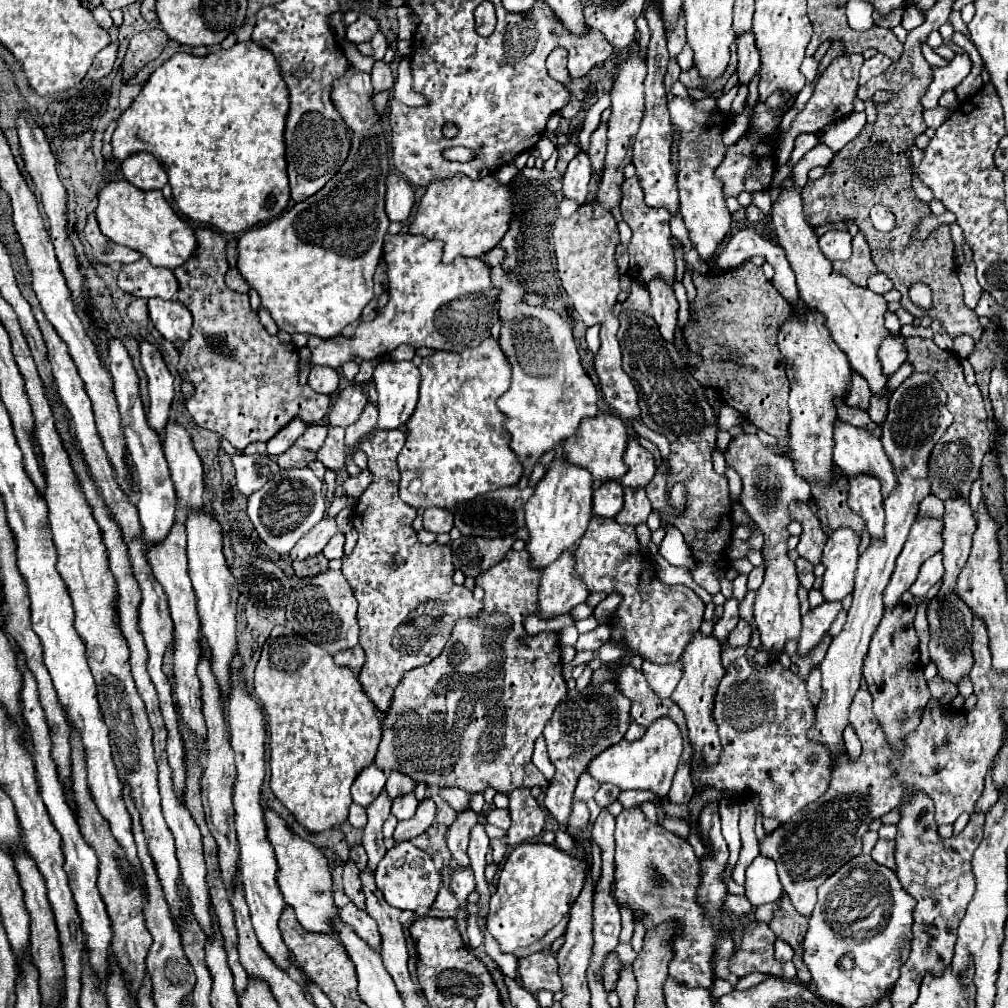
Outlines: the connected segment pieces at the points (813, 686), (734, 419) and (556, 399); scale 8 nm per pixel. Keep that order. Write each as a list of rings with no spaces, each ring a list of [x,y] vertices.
[[[819,666],[811,668],[807,684],[809,684],[809,696],[811,696],[813,704],[817,704],[817,696],[821,696],[821,670],[819,670]]]
[[[721,406],[721,410],[719,410],[719,430],[727,432],[729,428],[737,426],[739,422],[741,422],[741,414],[739,414],[735,408]]]
[[[497,244],[481,258],[491,270],[493,286],[499,290],[499,346],[513,370],[511,388],[497,400],[497,406],[507,414],[505,428],[511,432],[511,450],[519,456],[523,474],[531,474],[543,454],[573,436],[585,416],[597,414],[597,388],[581,366],[569,324],[557,312],[525,302],[523,284],[513,270],[503,268],[505,250]]]

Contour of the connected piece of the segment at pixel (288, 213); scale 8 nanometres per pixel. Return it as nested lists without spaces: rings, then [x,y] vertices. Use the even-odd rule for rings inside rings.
[[[351,68],[347,76],[335,80],[331,100],[341,112],[343,120],[353,128],[353,150],[349,160],[341,166],[341,172],[313,194],[309,200],[297,202],[293,208],[285,210],[279,218],[271,220],[261,228],[251,228],[239,236],[237,242],[237,270],[247,280],[249,288],[257,290],[261,306],[271,314],[279,330],[289,334],[305,332],[319,338],[333,338],[341,330],[355,322],[363,308],[373,298],[373,272],[381,258],[383,238],[387,234],[389,218],[385,216],[385,178],[389,174],[387,142],[381,128],[381,120],[373,110],[373,88],[369,74]]]

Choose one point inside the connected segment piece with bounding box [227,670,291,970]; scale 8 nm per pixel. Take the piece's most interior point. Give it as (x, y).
(258, 863)

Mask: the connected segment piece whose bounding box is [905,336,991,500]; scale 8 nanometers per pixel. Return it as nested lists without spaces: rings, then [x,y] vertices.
[[[919,336],[905,338],[907,346],[907,362],[913,364],[915,372],[935,372],[935,378],[941,382],[947,394],[947,408],[953,414],[953,424],[945,430],[941,440],[935,444],[929,456],[929,482],[931,494],[949,500],[949,498],[969,498],[971,484],[979,478],[979,468],[985,452],[989,450],[989,436],[987,430],[987,412],[983,406],[983,398],[977,386],[967,386],[963,378],[963,368],[955,352],[939,348],[933,340],[925,340]]]

